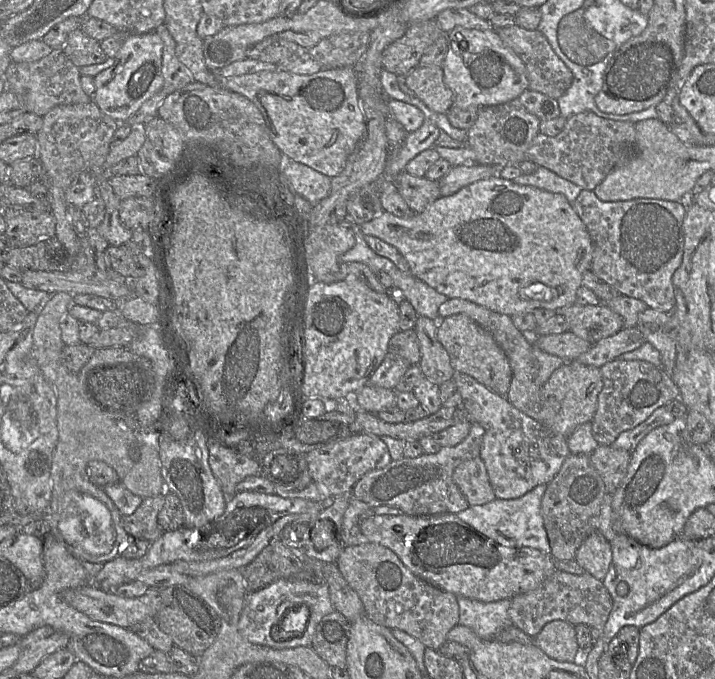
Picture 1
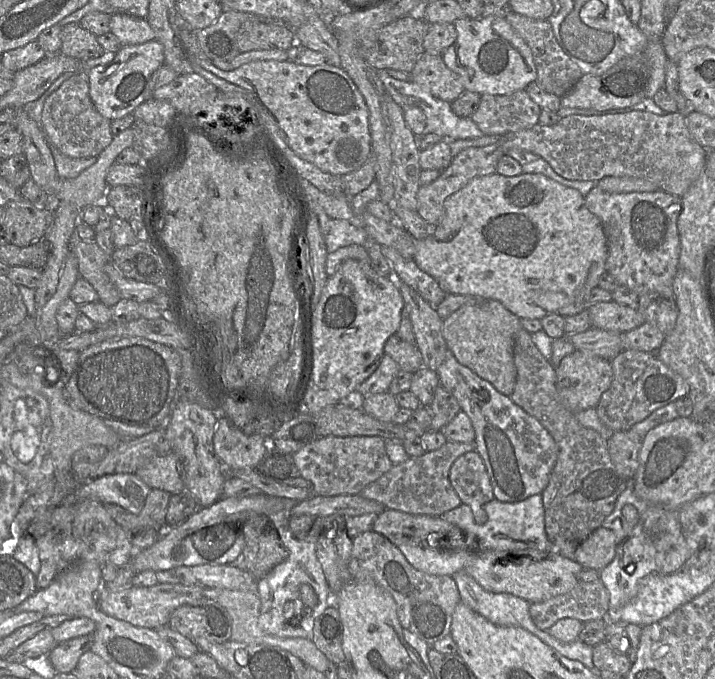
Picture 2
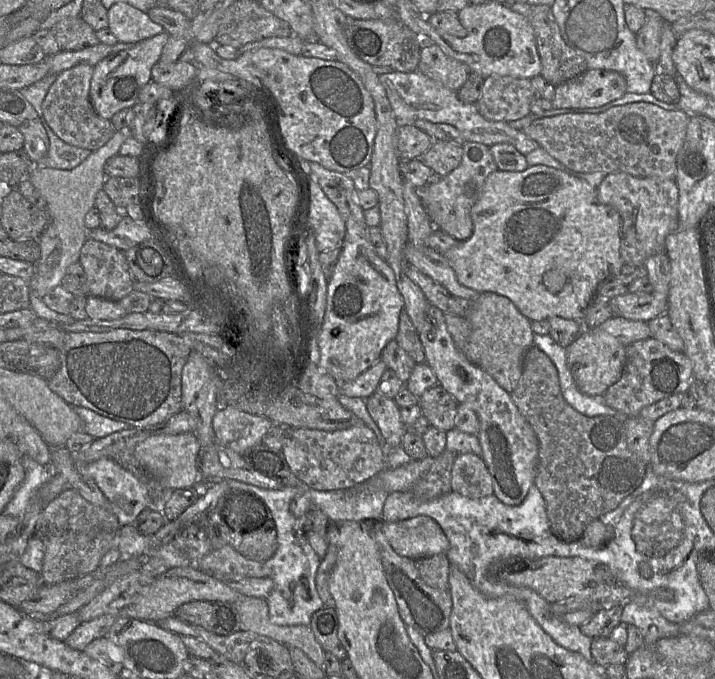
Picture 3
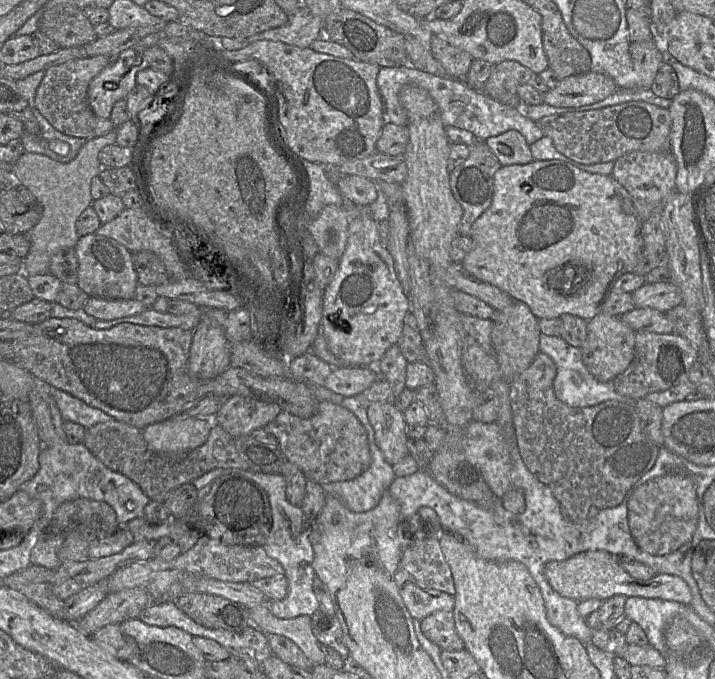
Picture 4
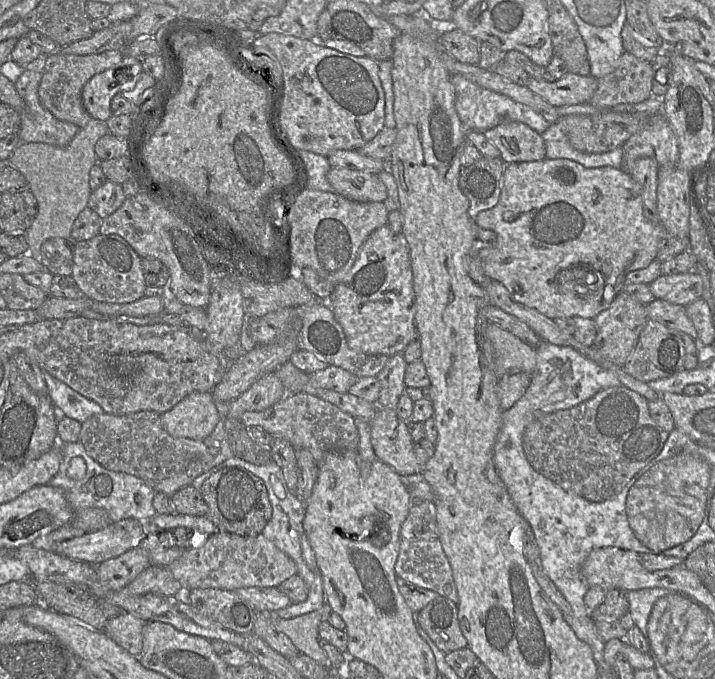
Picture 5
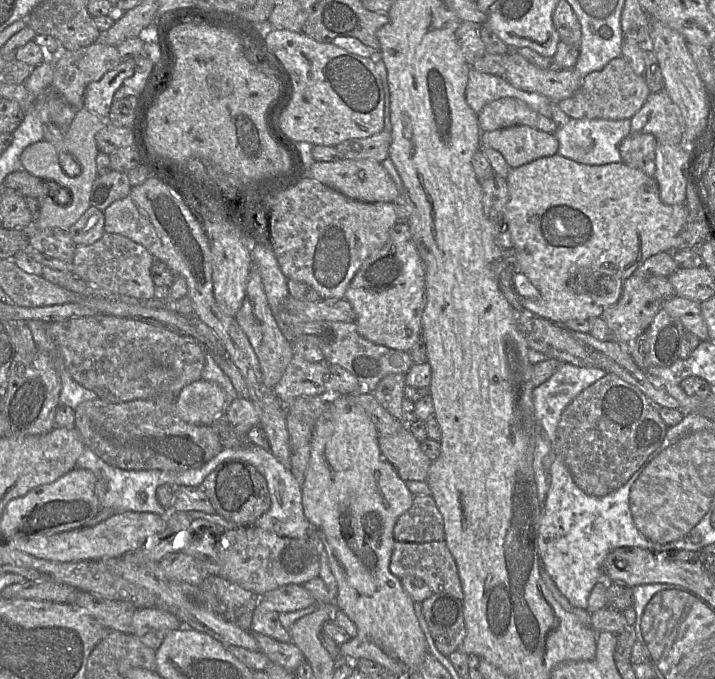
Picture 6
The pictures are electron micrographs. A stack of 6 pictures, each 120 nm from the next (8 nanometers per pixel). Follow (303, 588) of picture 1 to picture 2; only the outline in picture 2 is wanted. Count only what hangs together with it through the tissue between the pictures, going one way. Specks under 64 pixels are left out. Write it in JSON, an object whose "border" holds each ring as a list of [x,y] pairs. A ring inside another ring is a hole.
{"border":[[[285,507],[279,512],[268,517],[278,530],[281,540],[289,551],[288,558],[275,566],[266,576],[257,580],[257,594],[261,600],[260,615],[258,623],[260,628],[266,633],[278,637],[301,637],[312,640],[313,625],[317,617],[332,604],[332,592],[325,578],[324,570],[316,554],[315,541],[309,540],[309,535],[305,539],[297,539],[289,529],[291,518],[291,507]],[[307,584],[313,589],[313,601],[306,606],[301,600],[301,586]],[[287,602],[293,602],[290,609],[296,606],[293,614],[287,610]]]}

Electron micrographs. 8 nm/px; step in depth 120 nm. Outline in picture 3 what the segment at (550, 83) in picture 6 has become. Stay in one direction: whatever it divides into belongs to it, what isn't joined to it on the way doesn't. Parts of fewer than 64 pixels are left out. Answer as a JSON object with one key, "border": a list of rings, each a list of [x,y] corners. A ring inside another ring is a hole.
{"border":[[[586,70],[556,86],[553,108],[594,108],[621,98],[627,92],[625,77],[612,70]]]}

